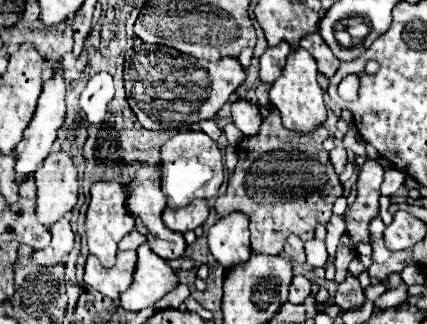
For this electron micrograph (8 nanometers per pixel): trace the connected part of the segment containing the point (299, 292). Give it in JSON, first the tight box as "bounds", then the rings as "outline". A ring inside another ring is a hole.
{"bounds":[290,276,310,304],"outline":[[[294,276],[292,286],[290,286],[290,302],[292,304],[304,304],[304,300],[310,296],[310,280],[306,280],[304,276]]]}

